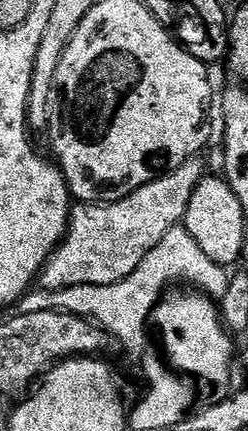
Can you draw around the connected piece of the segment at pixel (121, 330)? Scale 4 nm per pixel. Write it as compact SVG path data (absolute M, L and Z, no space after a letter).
M180 224L172 227L172 231L168 231L168 235L164 235L164 239L160 239L160 243L156 243L156 247L152 247L152 251L148 251L148 255L144 255L140 267L136 267L136 271L132 271L132 275L107 285L80 283L80 287L64 287L63 289L34 287L20 298L16 309L18 313L24 315L32 315L32 311L62 311L77 317L87 318L93 321L98 328L103 329L113 340L115 337L126 348L128 356L141 358L148 349L146 346L146 329L148 333L148 326L151 324L154 309L161 301L163 293L179 283L185 283L187 286L205 293L211 299L220 299L228 292L230 279L231 274L223 266L217 265L212 259L208 259L208 255L204 255L204 251L200 251L200 243L196 243L196 239L192 239L192 235L186 230L185 224Z

